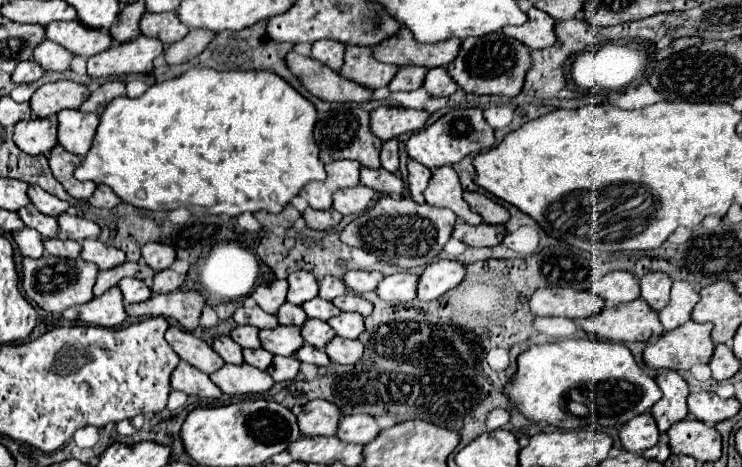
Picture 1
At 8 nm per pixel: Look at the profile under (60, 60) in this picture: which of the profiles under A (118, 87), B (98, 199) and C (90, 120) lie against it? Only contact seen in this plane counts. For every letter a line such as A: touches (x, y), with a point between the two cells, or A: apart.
A: apart
B: apart
C: apart

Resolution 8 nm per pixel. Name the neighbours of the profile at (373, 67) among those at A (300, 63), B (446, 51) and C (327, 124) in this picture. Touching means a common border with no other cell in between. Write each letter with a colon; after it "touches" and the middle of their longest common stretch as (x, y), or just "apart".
A: touches (355, 81)
B: touches (383, 61)
C: apart

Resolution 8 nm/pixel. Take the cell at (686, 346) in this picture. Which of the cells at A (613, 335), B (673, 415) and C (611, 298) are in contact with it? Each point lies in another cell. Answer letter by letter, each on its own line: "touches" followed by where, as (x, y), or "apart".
A: touches (655, 339)
B: touches (670, 369)
C: apart

